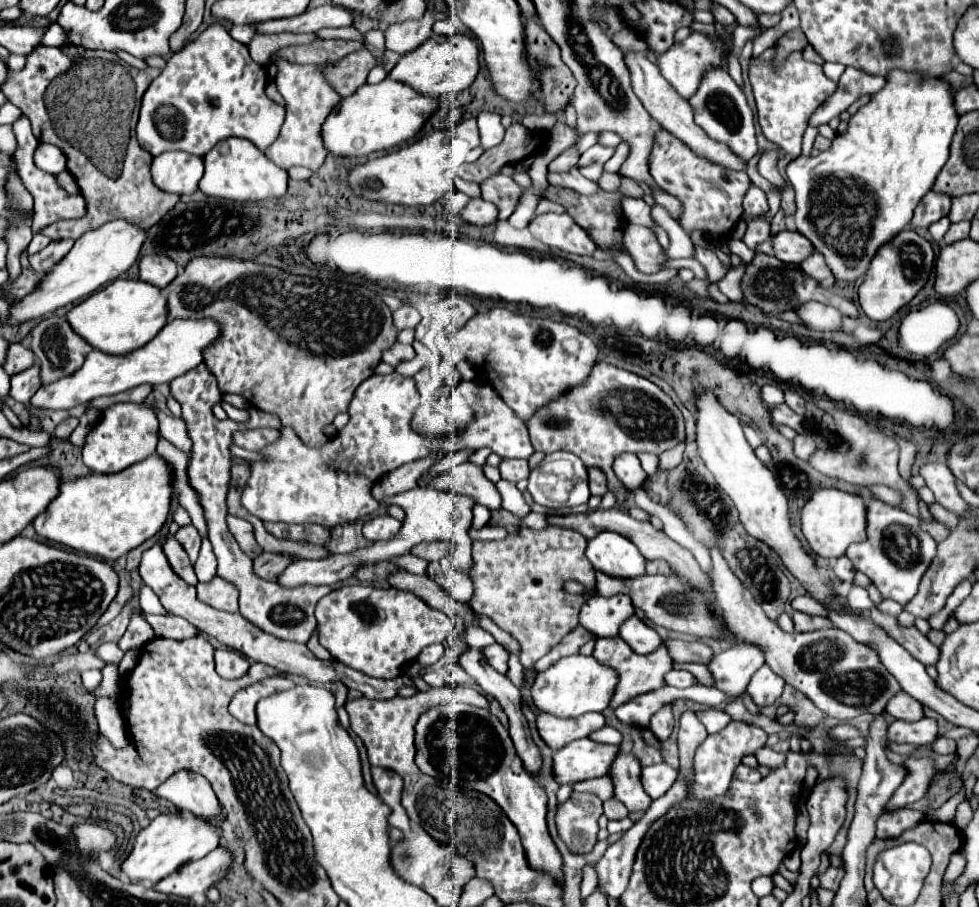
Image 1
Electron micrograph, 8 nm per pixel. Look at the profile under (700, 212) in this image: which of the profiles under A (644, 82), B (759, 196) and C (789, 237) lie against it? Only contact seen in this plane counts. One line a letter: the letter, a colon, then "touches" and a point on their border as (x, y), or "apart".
A: touches (700, 155)
B: touches (742, 202)
C: apart

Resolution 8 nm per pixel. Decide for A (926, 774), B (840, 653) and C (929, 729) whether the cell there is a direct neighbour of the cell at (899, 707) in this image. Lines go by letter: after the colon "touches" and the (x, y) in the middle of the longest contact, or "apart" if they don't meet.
A: apart
B: touches (890, 698)
C: touches (909, 721)

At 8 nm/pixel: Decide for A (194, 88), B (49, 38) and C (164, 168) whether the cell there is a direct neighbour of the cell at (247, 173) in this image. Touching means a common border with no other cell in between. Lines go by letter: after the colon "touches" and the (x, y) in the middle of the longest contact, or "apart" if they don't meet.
A: touches (236, 137)
B: apart
C: touches (203, 174)

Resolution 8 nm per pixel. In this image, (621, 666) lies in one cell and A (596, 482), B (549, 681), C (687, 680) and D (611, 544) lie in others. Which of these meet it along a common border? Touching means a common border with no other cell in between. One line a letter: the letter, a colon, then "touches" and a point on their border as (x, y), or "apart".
A: apart
B: touches (613, 670)
C: touches (665, 676)
D: apart

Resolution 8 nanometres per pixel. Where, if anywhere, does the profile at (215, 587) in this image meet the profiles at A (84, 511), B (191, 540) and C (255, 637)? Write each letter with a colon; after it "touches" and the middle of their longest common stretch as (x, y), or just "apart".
A: apart
B: apart
C: touches (211, 605)

